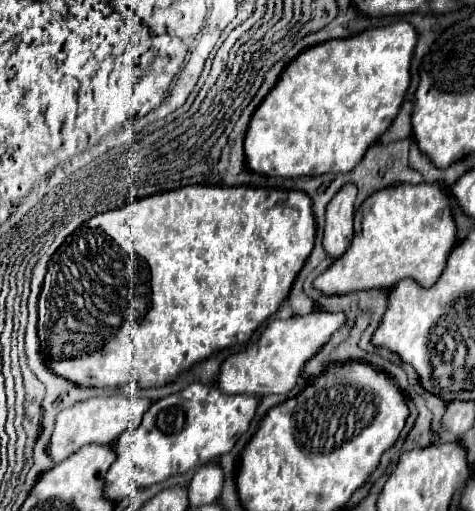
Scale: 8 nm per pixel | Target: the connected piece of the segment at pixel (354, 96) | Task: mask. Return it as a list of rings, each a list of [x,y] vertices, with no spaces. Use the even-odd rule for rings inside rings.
[[[396,22],[384,28],[370,28],[350,38],[326,40],[300,52],[280,74],[278,82],[260,102],[250,118],[244,136],[244,156],[252,172],[262,176],[298,178],[320,176],[326,172],[348,172],[372,142],[396,118],[404,94],[410,86],[410,58],[416,46],[416,30],[408,22]]]

